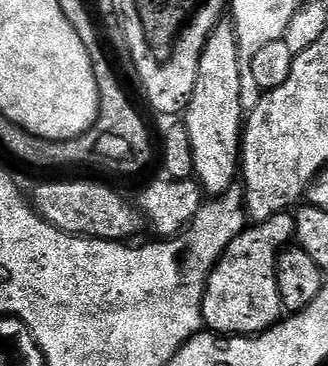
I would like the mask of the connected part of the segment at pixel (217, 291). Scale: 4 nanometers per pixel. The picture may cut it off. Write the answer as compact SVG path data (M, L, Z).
M292 213L276 214L250 225L223 252L209 273L201 305L202 323L218 336L252 336L269 330L283 318L279 284L275 280L277 256L294 241L297 229Z

